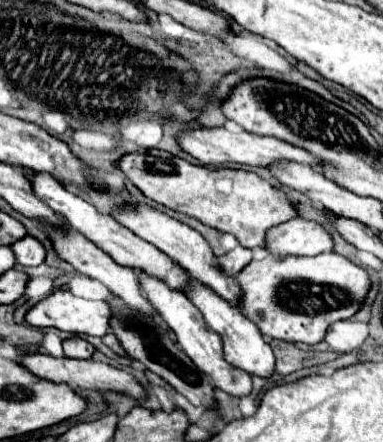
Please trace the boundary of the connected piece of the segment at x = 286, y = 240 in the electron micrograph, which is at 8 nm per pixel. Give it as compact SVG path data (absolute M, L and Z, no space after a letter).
M295 217L287 223L281 223L279 227L273 227L273 231L269 231L267 251L279 257L285 257L285 255L313 257L331 249L333 249L331 233L315 221Z

